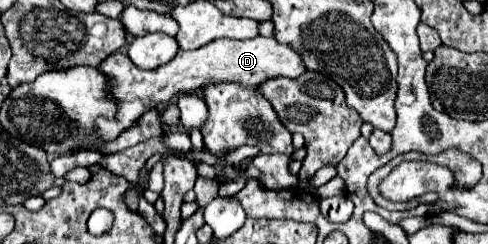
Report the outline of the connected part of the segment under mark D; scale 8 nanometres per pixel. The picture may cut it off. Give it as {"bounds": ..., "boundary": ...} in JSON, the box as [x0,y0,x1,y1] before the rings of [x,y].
{"bounds":[97,37,307,139],"boundary":[[[253,37],[245,41],[233,41],[233,39],[221,39],[211,41],[209,45],[203,45],[201,49],[193,51],[181,51],[169,65],[161,65],[151,71],[143,71],[123,53],[117,51],[109,55],[101,63],[101,71],[107,73],[113,81],[113,95],[119,101],[119,113],[115,121],[101,119],[97,123],[97,129],[101,131],[103,139],[113,139],[119,133],[123,133],[125,127],[133,125],[147,109],[159,107],[169,103],[173,95],[181,93],[193,93],[199,91],[207,83],[221,83],[221,81],[237,81],[243,85],[259,85],[267,79],[275,77],[289,77],[295,79],[307,71],[301,55],[291,47],[279,43],[275,37]]]}

